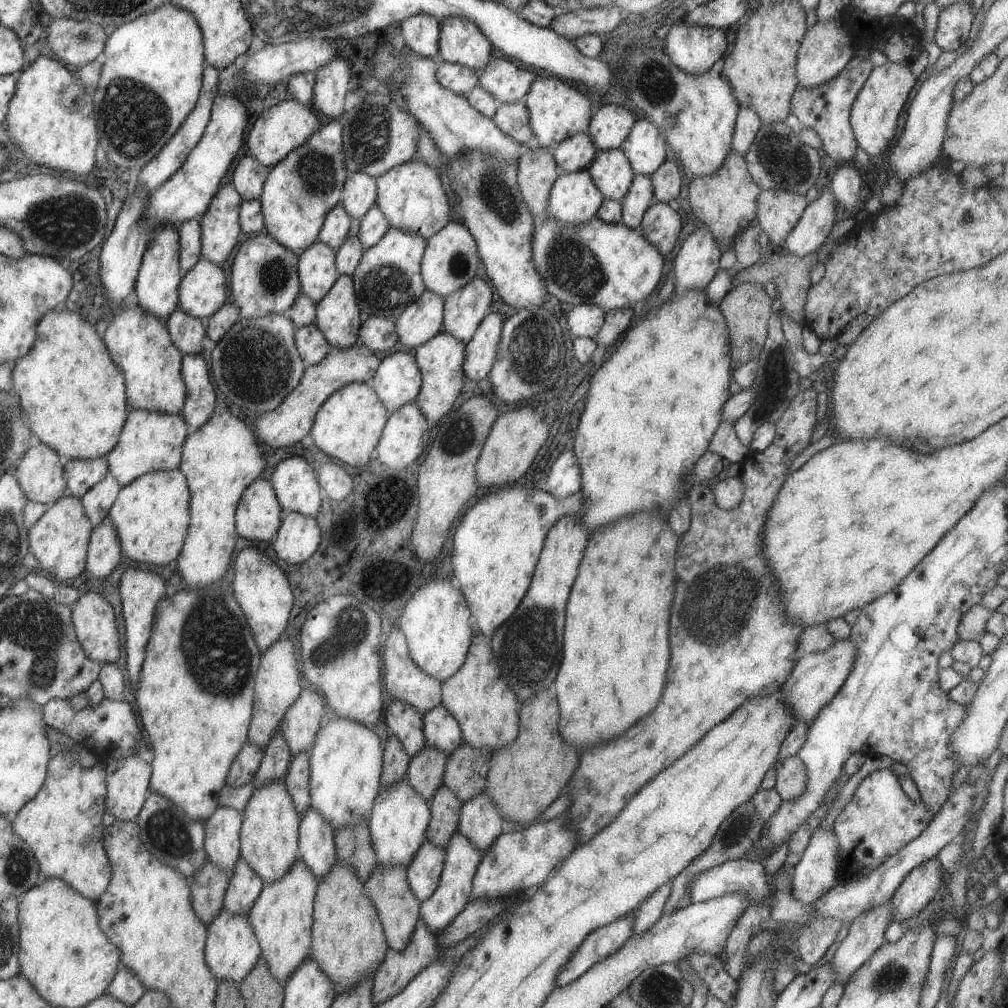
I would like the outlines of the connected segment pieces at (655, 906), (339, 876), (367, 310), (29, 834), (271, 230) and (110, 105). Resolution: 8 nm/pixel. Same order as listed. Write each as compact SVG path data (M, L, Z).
M672 881L662 884L652 896L646 898L636 910L636 920L634 920L634 935L644 934L650 926L663 916L663 909L672 891Z
M338 861L320 880L314 900L311 957L332 980L337 994L356 986L366 974L376 976L389 950L378 912L363 884L350 864Z
M390 228L378 244L365 250L356 272L352 274L358 308L363 317L378 316L396 320L427 290L421 276L427 240L418 234Z
M64 749L50 760L40 792L16 814L11 824L14 834L20 836L32 850L43 876L64 880L78 894L94 902L100 900L102 892L112 880L111 865L104 847L105 826L102 823L106 813L106 767L98 761L92 768L84 768L72 750Z
M333 119L330 124L312 134L308 142L292 150L283 162L272 167L267 175L260 199L243 201L239 207L239 220L241 231L251 236L264 232L264 227L269 235L289 250L303 252L318 241L328 212L342 204L351 219L362 219L364 214L377 204L377 180L362 172L349 173L345 164L343 126L338 119Z
M168 1L160 9L142 14L140 18L116 28L108 36L103 52L106 62L98 89L92 93L99 144L106 150L110 162L124 172L142 168L160 154L198 102L206 59L202 30L188 10Z

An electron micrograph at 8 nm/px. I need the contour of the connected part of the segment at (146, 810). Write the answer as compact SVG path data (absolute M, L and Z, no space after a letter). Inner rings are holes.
M151 791L144 807L138 814L136 822L138 828L140 828L142 846L152 856L156 856L162 864L178 868L187 879L190 880L196 874L196 870L200 870L209 860L205 850L204 823L186 816L184 810L174 806L162 794L156 794L156 792Z

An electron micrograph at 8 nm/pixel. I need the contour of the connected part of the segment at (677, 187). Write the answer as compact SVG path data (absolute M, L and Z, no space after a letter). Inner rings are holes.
M669 158L651 175L656 202L669 203L676 199L682 190L683 176L681 167L675 159Z

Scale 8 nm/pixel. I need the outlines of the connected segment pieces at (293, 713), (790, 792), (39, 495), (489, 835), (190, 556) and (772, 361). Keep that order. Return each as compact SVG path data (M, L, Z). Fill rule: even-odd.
M305 685L296 702L286 710L279 730L292 757L300 752L312 752L316 734L322 728L320 724L322 712L326 709L325 700L314 688Z
M788 756L776 762L777 784L776 792L784 802L792 802L802 796L808 782L808 772L804 762L798 756Z
M46 444L30 448L13 469L28 501L54 506L67 488L63 459Z
M486 791L480 792L462 806L459 832L480 852L494 844L494 840L504 833L505 825L500 810Z
M222 406L214 410L210 420L200 430L190 430L186 436L179 470L186 476L190 492L190 527L177 560L180 564L180 572L188 584L192 586L212 584L220 580L228 570L228 564L232 562L234 547L239 538L236 531L236 510L244 490L265 470L267 460L266 454L263 453L264 447L246 420L240 420L232 412L228 412L228 408Z
M776 312L770 318L766 344L764 344L764 348L762 348L756 362L758 372L756 380L754 380L754 386L751 388L754 402L752 402L752 406L748 408L748 411L734 423L734 430L738 435L738 439L746 448L750 446L750 442L752 442L752 438L754 438L754 434L760 426L763 426L766 422L772 424L779 422L789 403L802 392L805 386L803 380L794 370L792 350L790 350L788 340L784 335L782 320L780 320L780 316Z

